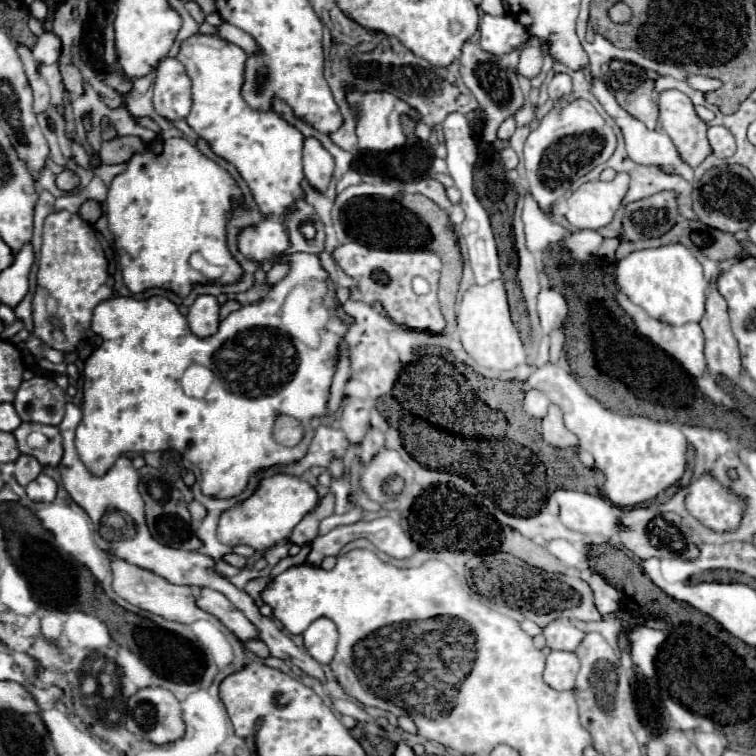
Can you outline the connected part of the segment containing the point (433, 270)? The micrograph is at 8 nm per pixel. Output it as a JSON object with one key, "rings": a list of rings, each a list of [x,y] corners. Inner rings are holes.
{"rings":[[[345,243],[333,251],[333,259],[339,267],[357,281],[357,289],[361,291],[367,303],[381,303],[389,317],[403,327],[417,329],[417,331],[431,331],[441,333],[445,327],[445,319],[439,311],[437,303],[437,281],[441,271],[441,261],[431,251],[383,251],[371,249],[359,243]],[[413,277],[423,277],[431,285],[427,295],[417,295],[411,287]]]}

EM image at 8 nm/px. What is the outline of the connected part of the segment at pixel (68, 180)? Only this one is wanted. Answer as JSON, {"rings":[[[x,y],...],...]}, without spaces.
{"rings":[[[63,169],[63,171],[57,175],[57,187],[59,187],[61,191],[73,191],[77,185],[79,185],[79,177],[77,177],[75,171]]]}

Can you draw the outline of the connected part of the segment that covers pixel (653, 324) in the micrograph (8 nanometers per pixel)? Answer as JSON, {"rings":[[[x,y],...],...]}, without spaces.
{"rings":[[[617,291],[615,295],[619,307],[629,313],[635,321],[635,327],[637,327],[637,333],[641,333],[643,337],[651,339],[657,347],[661,347],[663,351],[667,351],[671,357],[675,357],[685,371],[689,371],[693,377],[701,377],[705,371],[707,371],[707,363],[705,363],[705,355],[703,355],[703,331],[699,327],[699,323],[687,323],[687,325],[679,325],[679,327],[673,327],[673,325],[667,325],[667,323],[661,323],[661,321],[655,321],[653,317],[649,317],[647,313],[643,313],[643,309],[639,309],[639,305],[635,305],[627,295],[623,295],[621,291]]]}

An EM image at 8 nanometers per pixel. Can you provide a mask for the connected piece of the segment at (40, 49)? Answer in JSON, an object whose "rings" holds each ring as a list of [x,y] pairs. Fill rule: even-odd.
{"rings":[[[43,33],[33,49],[33,57],[39,65],[53,65],[59,61],[61,55],[61,45],[59,45],[59,37],[55,37],[55,33]]]}

